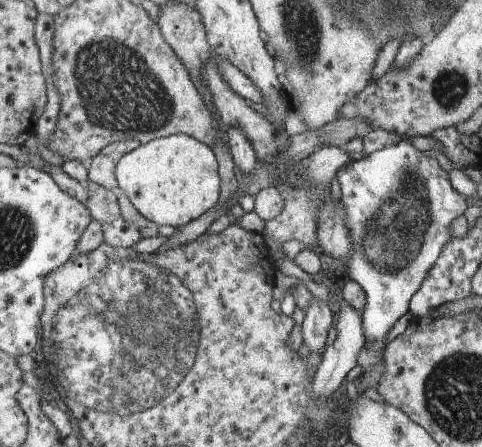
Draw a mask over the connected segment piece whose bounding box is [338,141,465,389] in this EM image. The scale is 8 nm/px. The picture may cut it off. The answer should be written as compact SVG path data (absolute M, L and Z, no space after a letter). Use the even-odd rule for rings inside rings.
M400 141L397 144L392 144L391 146L385 146L381 150L366 156L362 160L352 160L348 163L338 174L338 180L340 183L341 197L340 201L347 212L347 226L351 232L351 242L353 242L353 252L351 252L351 262L347 266L345 277L347 279L352 279L358 284L361 284L363 290L365 290L367 304L365 304L365 311L363 313L363 323L365 326L365 336L367 336L367 342L365 348L361 350L359 354L358 365L362 369L362 376L360 377L360 389L364 388L375 388L377 389L377 384L379 383L379 378L383 374L383 364L381 350L385 346L385 336L389 332L391 325L399 319L403 314L409 310L410 299L414 297L418 290L422 286L422 282L425 280L427 274L431 269L434 268L434 264L438 261L441 256L443 249L446 245L449 245L451 240L449 240L449 222L459 216L463 210L465 210L465 202L463 202L464 196L453 190L447 172L441 170L440 166L437 164L435 158L425 156L423 152L415 150L408 141Z

